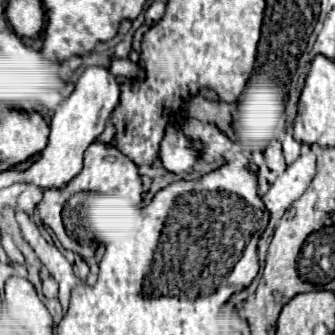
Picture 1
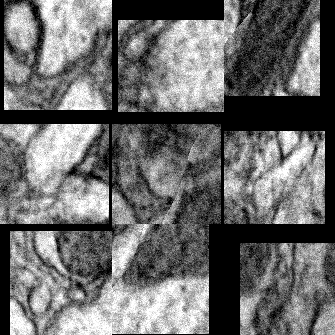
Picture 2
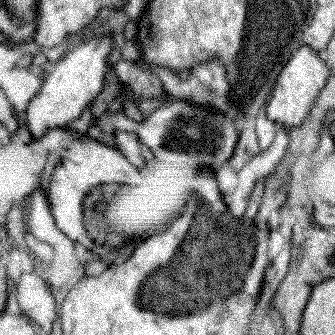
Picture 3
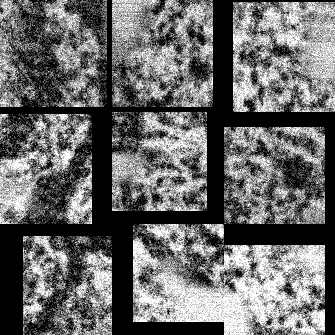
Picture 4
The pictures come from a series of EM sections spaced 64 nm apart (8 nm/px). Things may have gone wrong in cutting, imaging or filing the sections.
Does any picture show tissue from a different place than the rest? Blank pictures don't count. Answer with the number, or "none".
4

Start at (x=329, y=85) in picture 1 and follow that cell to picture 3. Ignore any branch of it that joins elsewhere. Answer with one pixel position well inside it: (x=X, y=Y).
(x=303, y=77)

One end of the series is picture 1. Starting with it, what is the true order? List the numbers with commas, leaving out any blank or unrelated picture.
1, 2, 3

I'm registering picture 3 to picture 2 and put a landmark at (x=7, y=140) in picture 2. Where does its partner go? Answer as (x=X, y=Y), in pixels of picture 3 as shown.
(x=5, y=91)

